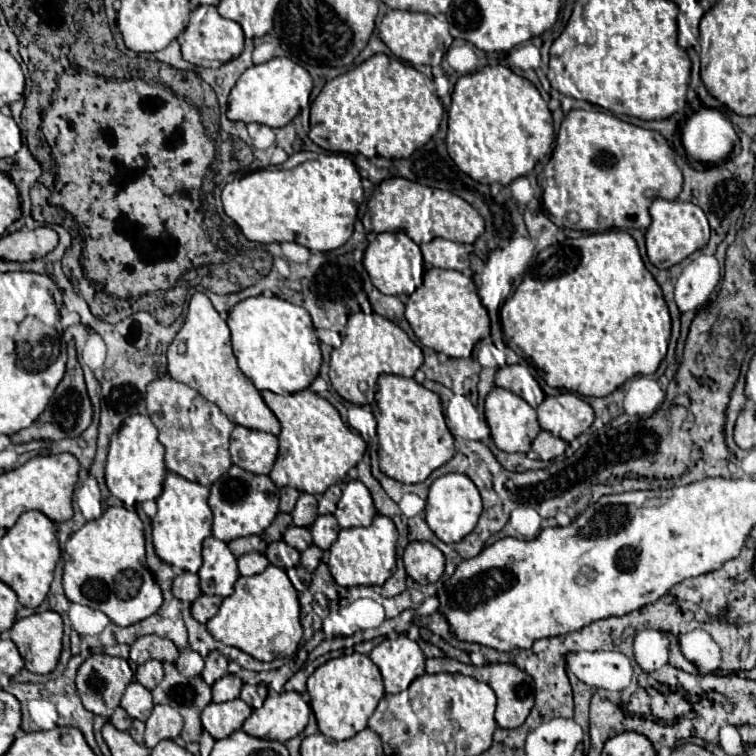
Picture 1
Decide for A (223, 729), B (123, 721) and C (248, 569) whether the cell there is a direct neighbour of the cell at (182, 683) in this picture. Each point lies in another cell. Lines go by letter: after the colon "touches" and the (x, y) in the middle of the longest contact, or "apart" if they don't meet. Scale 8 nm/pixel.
A: touches (200, 718)
B: apart
C: apart

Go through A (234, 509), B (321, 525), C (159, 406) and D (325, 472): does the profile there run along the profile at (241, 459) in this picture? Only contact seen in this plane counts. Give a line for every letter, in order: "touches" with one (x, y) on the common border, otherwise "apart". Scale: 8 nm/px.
A: touches (249, 471)
B: apart
C: touches (229, 445)
D: touches (276, 456)

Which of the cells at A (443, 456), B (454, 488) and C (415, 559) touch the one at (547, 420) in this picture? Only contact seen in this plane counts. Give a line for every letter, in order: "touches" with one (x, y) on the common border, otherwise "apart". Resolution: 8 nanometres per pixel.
A: apart
B: apart
C: apart

